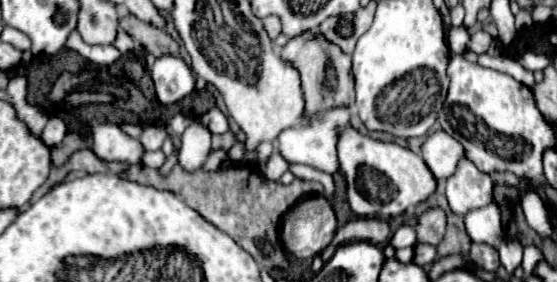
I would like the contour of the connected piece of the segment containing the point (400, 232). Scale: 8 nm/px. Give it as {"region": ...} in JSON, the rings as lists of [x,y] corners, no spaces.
{"region":[[[400,226],[400,228],[394,232],[390,244],[392,244],[394,248],[414,246],[414,244],[416,244],[416,232],[414,232],[414,228],[412,228],[412,226]]]}

